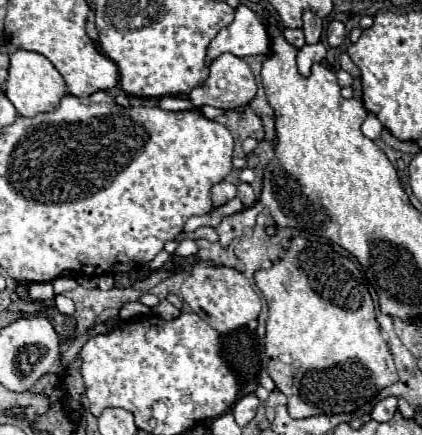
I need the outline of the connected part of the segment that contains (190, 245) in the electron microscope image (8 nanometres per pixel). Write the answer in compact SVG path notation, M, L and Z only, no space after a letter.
M182 240L174 254L178 254L178 256L194 256L194 254L198 254L198 244L194 240Z

